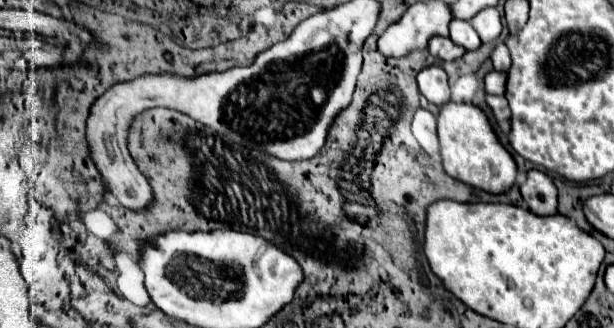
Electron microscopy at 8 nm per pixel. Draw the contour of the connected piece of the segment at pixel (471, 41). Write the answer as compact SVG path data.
M459 19L451 21L449 39L455 45L461 45L465 49L479 49L479 45L481 45L481 39L479 39L477 31L471 27L471 23L469 21L459 21Z

